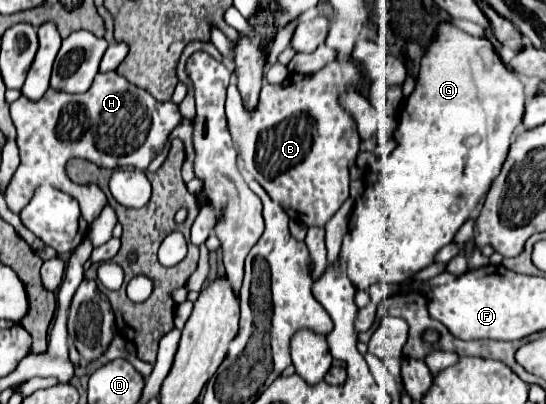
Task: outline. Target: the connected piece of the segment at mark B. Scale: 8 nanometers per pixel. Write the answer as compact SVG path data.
M330 62L316 74L302 76L290 74L282 84L264 84L260 100L254 110L246 110L235 84L230 84L226 94L226 120L228 130L238 152L240 170L252 174L252 178L266 190L266 194L284 208L284 212L306 226L326 226L334 212L348 198L348 170L358 156L358 132L354 120L338 104L338 94L346 88L354 88L362 78L362 72L352 62Z

